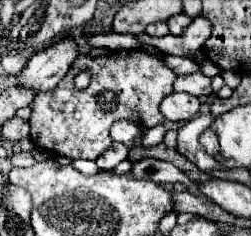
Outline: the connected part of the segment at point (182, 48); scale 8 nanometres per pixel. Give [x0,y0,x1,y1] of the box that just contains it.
[139,16,211,58]

